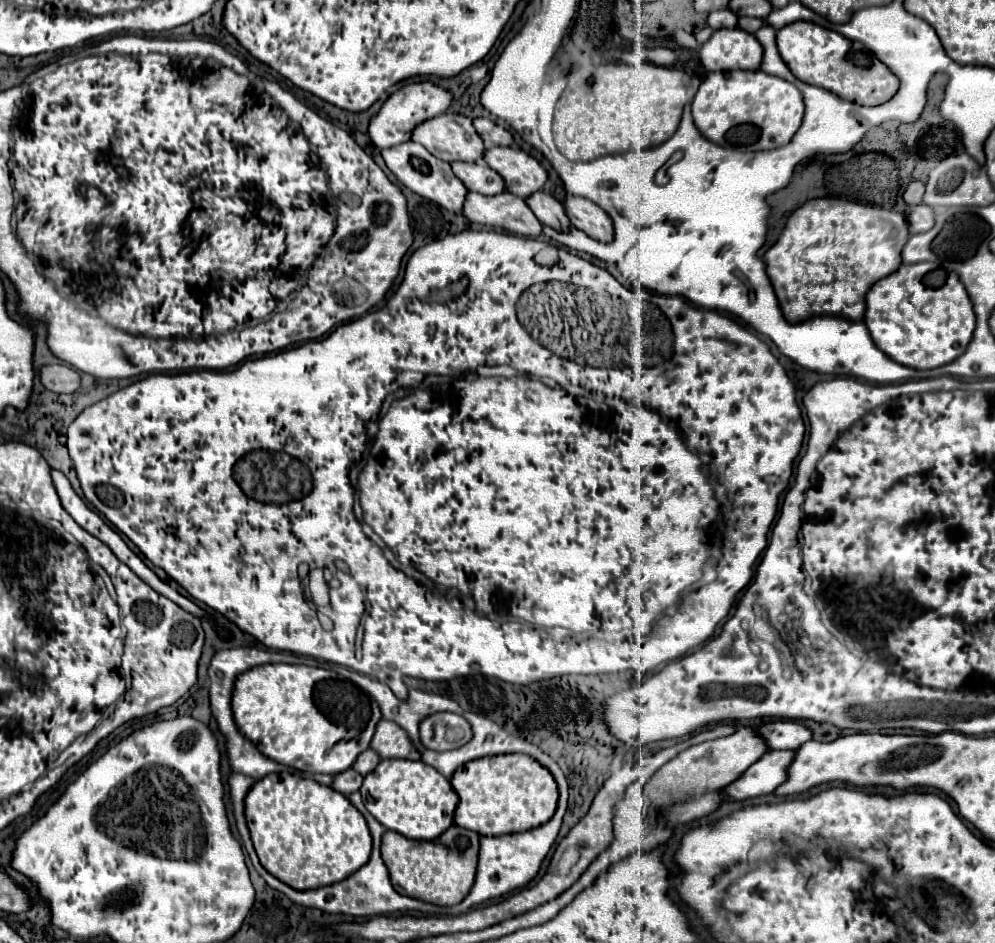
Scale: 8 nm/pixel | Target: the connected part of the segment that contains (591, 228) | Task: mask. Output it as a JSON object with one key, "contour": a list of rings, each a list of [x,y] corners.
{"contour":[[[568,196],[566,198],[566,212],[574,228],[586,232],[590,238],[598,242],[612,242],[614,240],[614,228],[610,216],[590,200]]]}

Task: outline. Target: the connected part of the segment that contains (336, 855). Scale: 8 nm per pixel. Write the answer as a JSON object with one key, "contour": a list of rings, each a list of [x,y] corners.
{"contour":[[[288,770],[264,776],[252,786],[246,796],[246,820],[260,864],[294,890],[342,882],[362,868],[372,852],[368,824],[344,794]]]}

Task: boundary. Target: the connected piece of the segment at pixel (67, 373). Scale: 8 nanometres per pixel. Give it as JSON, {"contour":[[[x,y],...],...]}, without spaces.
{"contour":[[[64,364],[44,366],[40,378],[42,384],[56,394],[74,394],[80,388],[80,374]]]}

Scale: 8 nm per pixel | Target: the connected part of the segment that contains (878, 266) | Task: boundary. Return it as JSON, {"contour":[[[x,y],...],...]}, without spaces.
{"contour":[[[816,198],[794,210],[778,242],[766,252],[766,272],[788,322],[820,314],[862,320],[866,292],[874,282],[896,272],[900,248],[908,240],[902,214],[850,200]]]}

